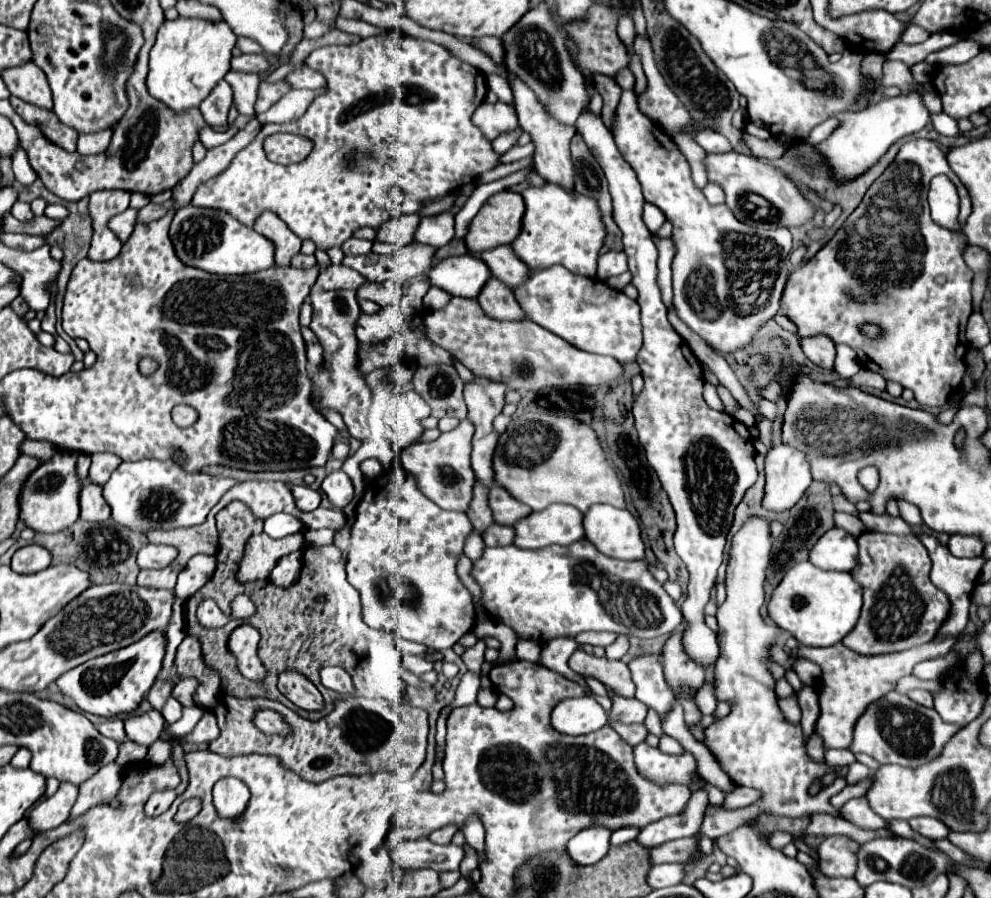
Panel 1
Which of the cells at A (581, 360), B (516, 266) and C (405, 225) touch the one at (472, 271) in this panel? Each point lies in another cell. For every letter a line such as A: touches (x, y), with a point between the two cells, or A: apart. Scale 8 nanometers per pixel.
A: touches (464, 297)
B: touches (486, 264)
C: apart

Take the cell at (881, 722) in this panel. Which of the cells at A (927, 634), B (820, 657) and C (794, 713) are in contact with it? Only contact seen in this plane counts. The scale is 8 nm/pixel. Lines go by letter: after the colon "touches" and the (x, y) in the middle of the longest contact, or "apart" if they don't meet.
A: apart
B: touches (863, 714)
C: apart

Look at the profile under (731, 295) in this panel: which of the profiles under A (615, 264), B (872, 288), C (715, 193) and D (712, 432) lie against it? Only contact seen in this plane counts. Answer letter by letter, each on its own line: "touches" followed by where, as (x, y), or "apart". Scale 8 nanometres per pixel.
A: apart
B: touches (783, 290)
C: touches (708, 200)
D: touches (628, 163)

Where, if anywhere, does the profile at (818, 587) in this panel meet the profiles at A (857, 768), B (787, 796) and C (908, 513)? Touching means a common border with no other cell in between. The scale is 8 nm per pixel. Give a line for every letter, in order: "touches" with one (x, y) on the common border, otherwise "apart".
A: apart
B: touches (776, 625)
C: apart

